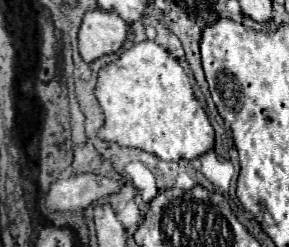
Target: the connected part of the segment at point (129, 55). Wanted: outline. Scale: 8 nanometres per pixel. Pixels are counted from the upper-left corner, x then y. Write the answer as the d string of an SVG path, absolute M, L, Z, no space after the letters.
M152 40L134 44L130 50L124 50L118 60L106 64L98 72L96 82L96 100L104 112L104 124L98 130L98 138L104 142L116 142L120 146L140 148L156 154L160 160L190 160L198 158L214 146L214 128L206 118L200 102L192 92L192 84L184 74L176 58L172 58L166 48L158 46Z

